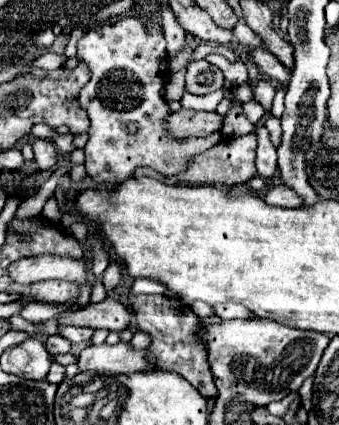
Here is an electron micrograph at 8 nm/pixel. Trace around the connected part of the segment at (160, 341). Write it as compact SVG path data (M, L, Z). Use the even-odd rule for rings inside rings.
M140 294L128 296L130 308L134 308L138 318L138 330L152 336L152 364L162 370L172 370L184 376L202 396L216 398L216 386L210 374L210 366L206 362L206 350L204 344L194 338L194 332L200 328L198 316L192 312L188 304L182 304L178 298L166 298L166 296L152 296L152 294Z

